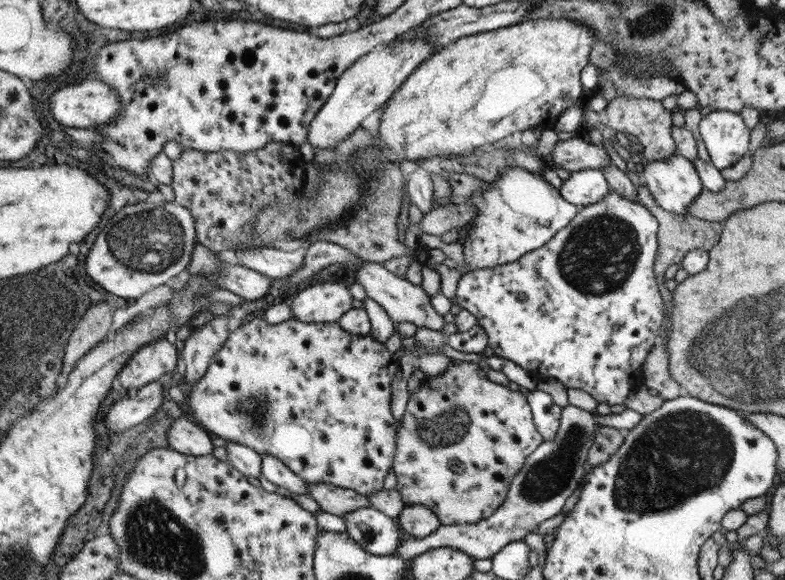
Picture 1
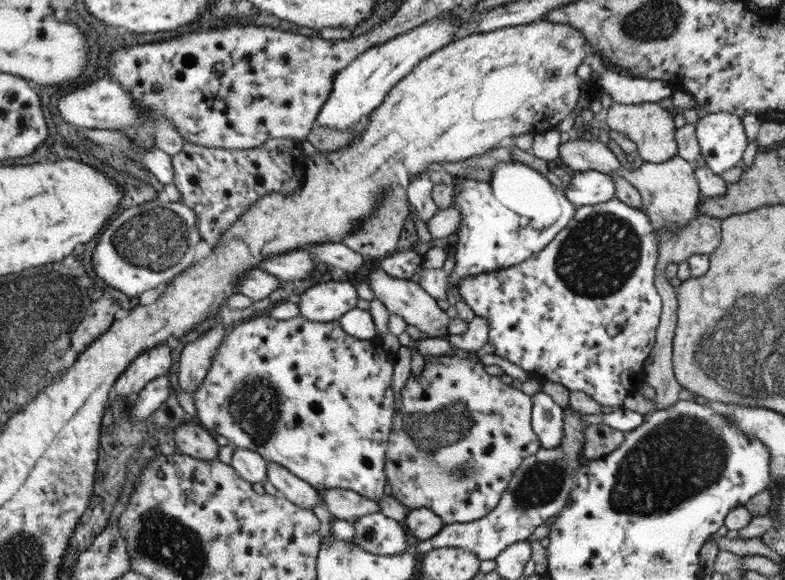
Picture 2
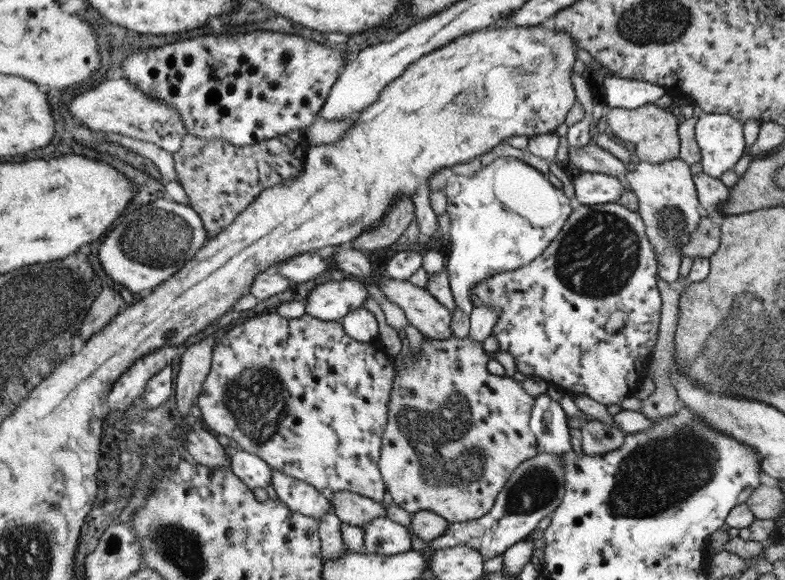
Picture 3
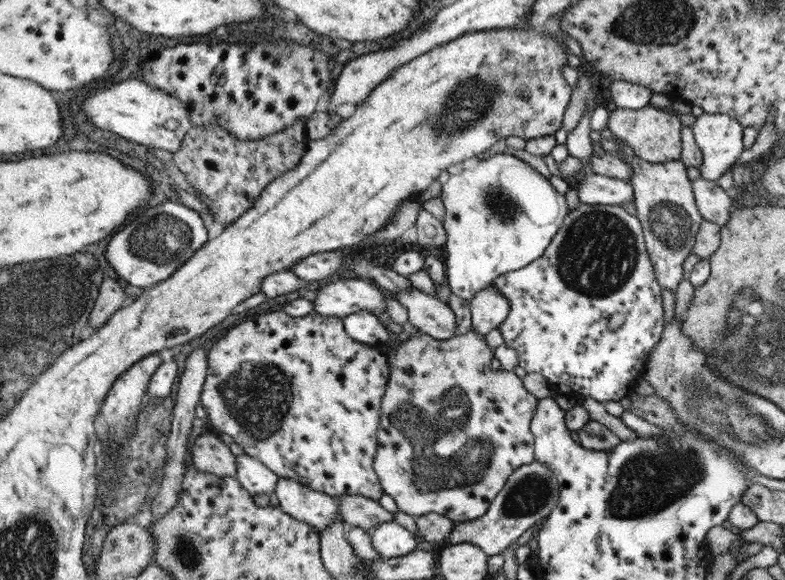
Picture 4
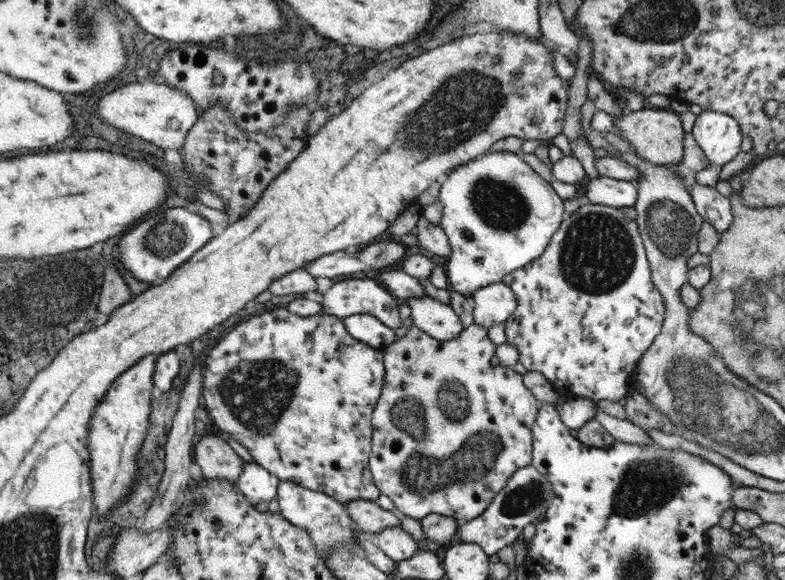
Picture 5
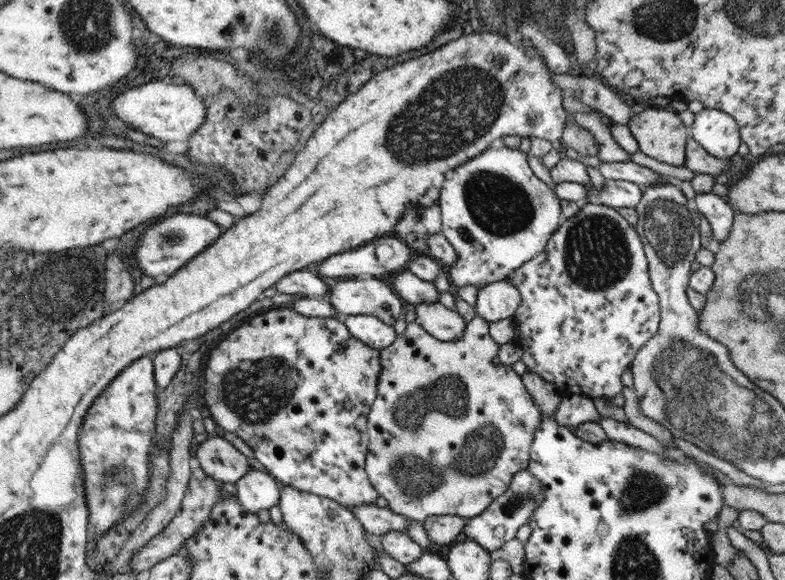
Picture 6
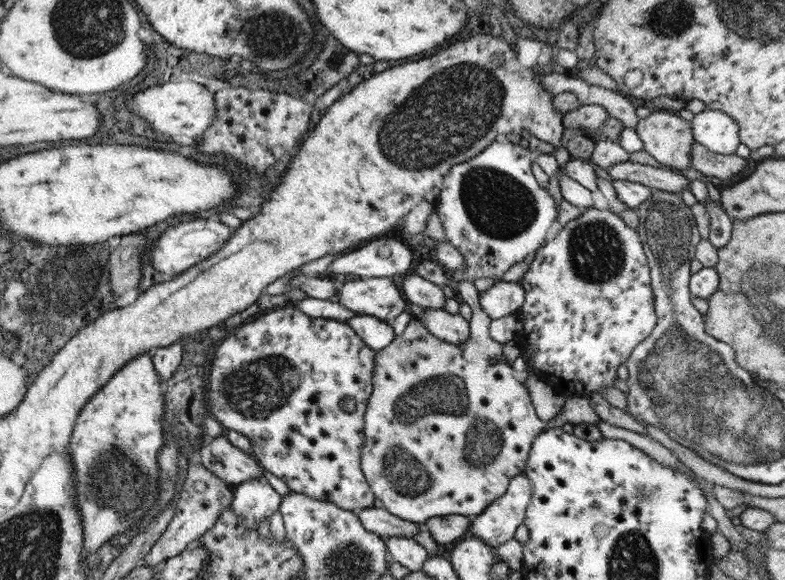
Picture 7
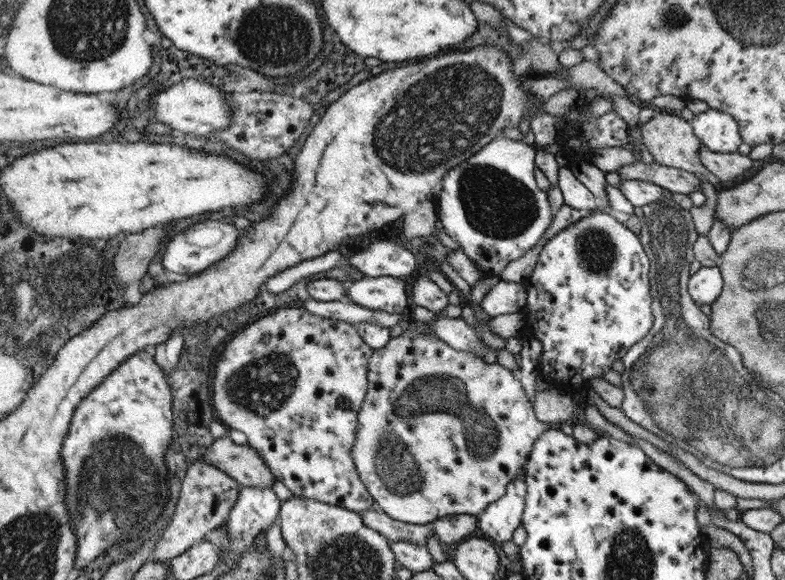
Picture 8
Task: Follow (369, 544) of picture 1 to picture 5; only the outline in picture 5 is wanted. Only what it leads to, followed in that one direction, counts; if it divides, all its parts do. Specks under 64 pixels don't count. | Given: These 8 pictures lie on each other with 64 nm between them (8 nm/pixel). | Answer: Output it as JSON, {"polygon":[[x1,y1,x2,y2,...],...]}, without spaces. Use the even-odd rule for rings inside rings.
{"polygon":[[391,526,391,528,381,530,377,534,377,548,393,562,403,562,415,552,419,552,415,538,403,532,401,526]]}

